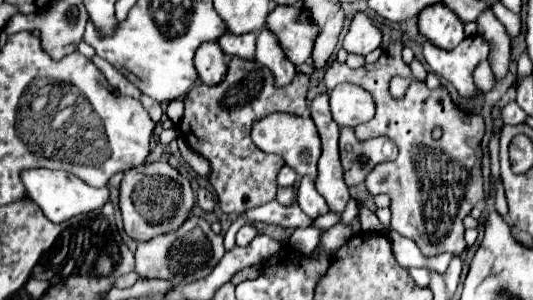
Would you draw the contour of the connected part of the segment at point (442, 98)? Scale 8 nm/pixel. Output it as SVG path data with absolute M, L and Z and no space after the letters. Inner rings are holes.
M391 42L375 64L365 64L357 70L333 60L325 72L325 86L333 90L341 80L349 80L365 88L377 104L377 114L373 120L357 126L355 136L359 140L387 136L399 148L397 160L377 164L365 178L365 186L371 194L387 194L391 198L393 230L411 238L427 258L443 252L460 255L467 248L463 218L471 212L475 202L483 200L481 138L485 134L485 122L479 114L461 112L445 86L429 90L423 82L411 82L403 98L393 98L389 80L393 76L411 76L409 66L401 60L401 50L401 42ZM435 126L443 128L441 140L431 138Z

